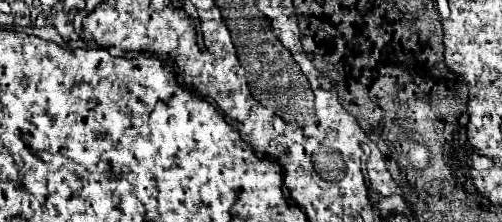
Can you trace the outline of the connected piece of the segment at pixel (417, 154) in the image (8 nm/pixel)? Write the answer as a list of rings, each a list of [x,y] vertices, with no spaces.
[[[413,146],[413,150],[409,152],[411,164],[413,164],[417,170],[421,170],[421,168],[429,162],[427,156],[429,156],[429,154],[427,154],[427,148],[425,148],[425,146]]]

